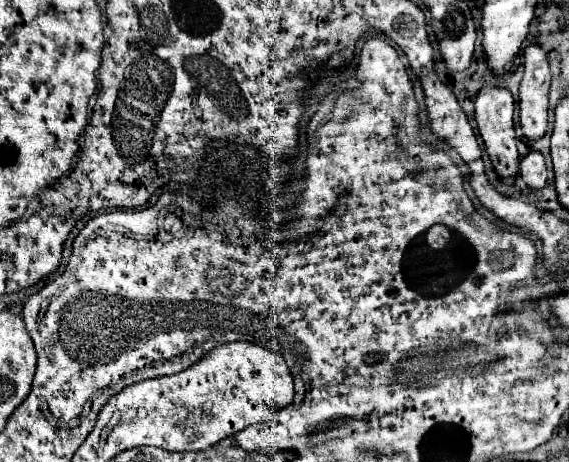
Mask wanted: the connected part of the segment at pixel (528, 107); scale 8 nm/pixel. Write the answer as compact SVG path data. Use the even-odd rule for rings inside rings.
M529 44L523 52L525 72L519 84L519 122L527 138L537 140L547 130L547 94L551 72L547 54L539 44Z

